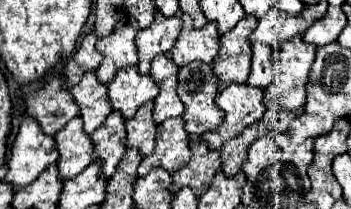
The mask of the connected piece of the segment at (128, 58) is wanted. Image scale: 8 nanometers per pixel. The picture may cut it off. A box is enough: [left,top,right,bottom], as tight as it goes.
[96,16,138,84]

